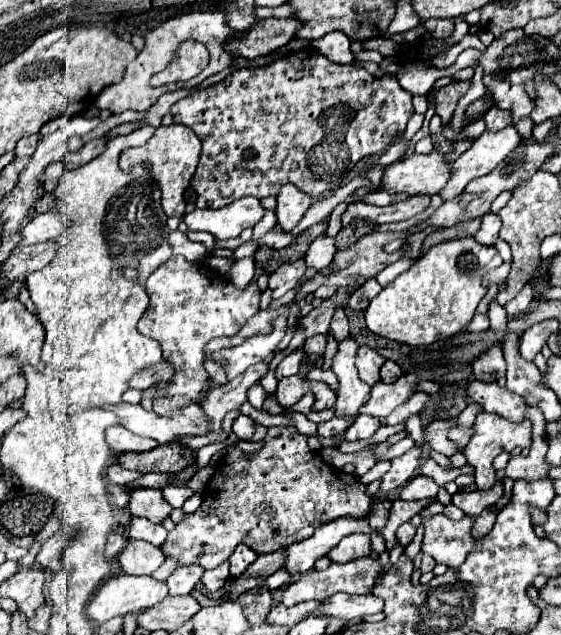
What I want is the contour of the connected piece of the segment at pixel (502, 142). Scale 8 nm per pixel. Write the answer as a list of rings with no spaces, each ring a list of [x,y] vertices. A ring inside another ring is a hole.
[[[508,126],[498,132],[484,132],[474,142],[474,146],[452,164],[452,176],[448,184],[440,190],[442,200],[458,198],[468,182],[490,174],[518,144],[520,134],[514,126]]]

